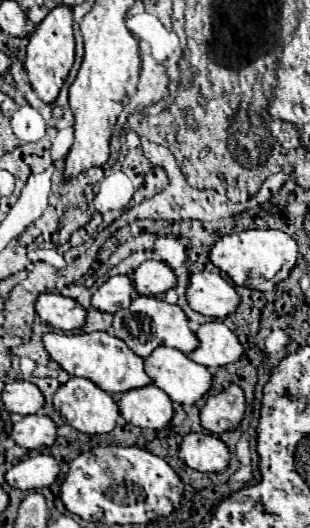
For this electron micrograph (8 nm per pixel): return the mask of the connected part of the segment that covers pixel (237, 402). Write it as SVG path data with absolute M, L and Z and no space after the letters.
M229 385L223 393L213 395L201 409L201 425L211 433L221 433L219 421L231 421L231 427L239 427L245 415L245 395L239 385Z

